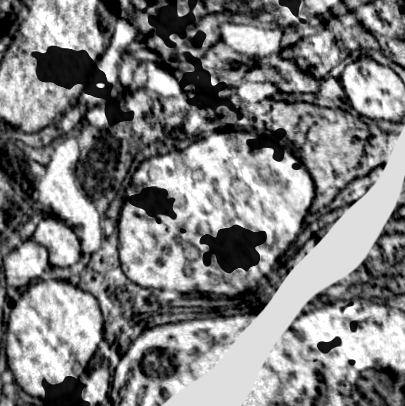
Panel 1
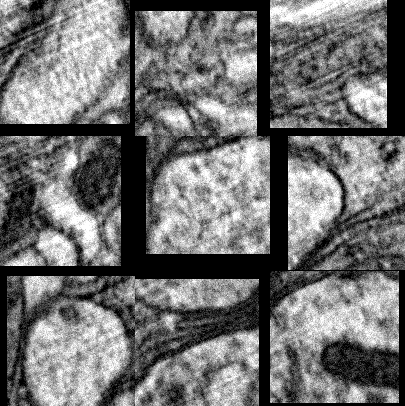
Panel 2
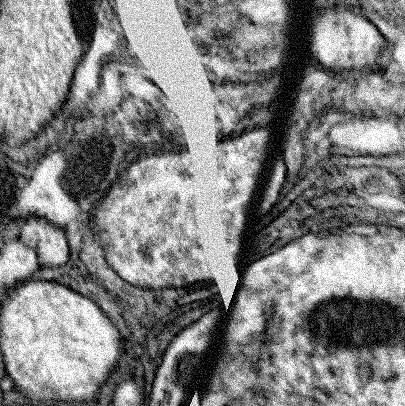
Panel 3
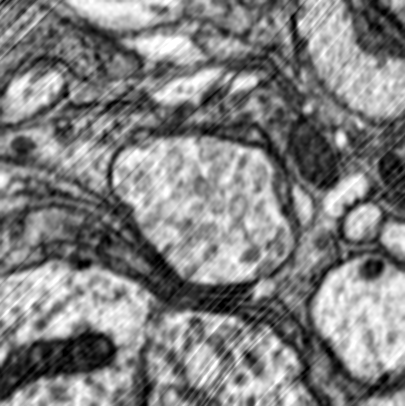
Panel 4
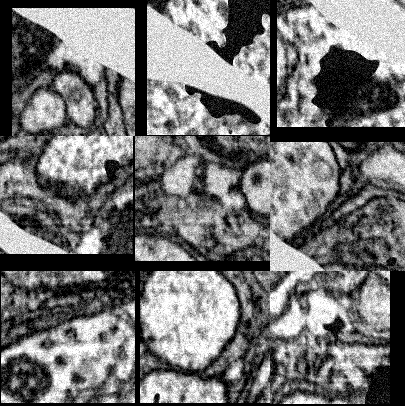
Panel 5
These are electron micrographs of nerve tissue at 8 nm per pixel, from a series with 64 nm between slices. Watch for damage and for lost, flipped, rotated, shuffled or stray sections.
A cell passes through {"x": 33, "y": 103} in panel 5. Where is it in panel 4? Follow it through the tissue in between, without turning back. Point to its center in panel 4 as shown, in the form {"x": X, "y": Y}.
{"x": 400, "y": 238}

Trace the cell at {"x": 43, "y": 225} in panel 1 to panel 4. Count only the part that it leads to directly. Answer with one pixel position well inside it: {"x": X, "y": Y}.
{"x": 360, "y": 226}

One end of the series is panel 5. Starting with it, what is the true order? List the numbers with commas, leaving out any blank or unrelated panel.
5, 3, 1, 2, 4

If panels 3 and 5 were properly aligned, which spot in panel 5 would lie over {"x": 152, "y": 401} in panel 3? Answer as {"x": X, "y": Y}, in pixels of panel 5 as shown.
{"x": 255, "y": 383}

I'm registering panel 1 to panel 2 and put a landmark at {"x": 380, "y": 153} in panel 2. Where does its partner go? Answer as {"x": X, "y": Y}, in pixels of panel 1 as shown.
{"x": 354, "y": 148}

